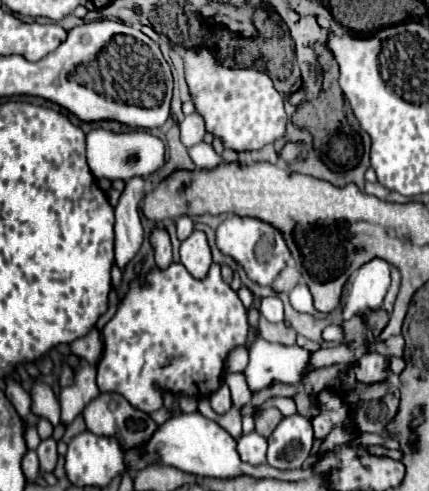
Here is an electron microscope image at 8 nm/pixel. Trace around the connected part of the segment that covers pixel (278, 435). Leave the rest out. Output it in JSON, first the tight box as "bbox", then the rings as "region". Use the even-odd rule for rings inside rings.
{"bbox":[266,414,314,470],"region":[[[294,414],[284,418],[268,438],[266,462],[278,470],[296,470],[310,456],[314,432],[310,418]]]}

